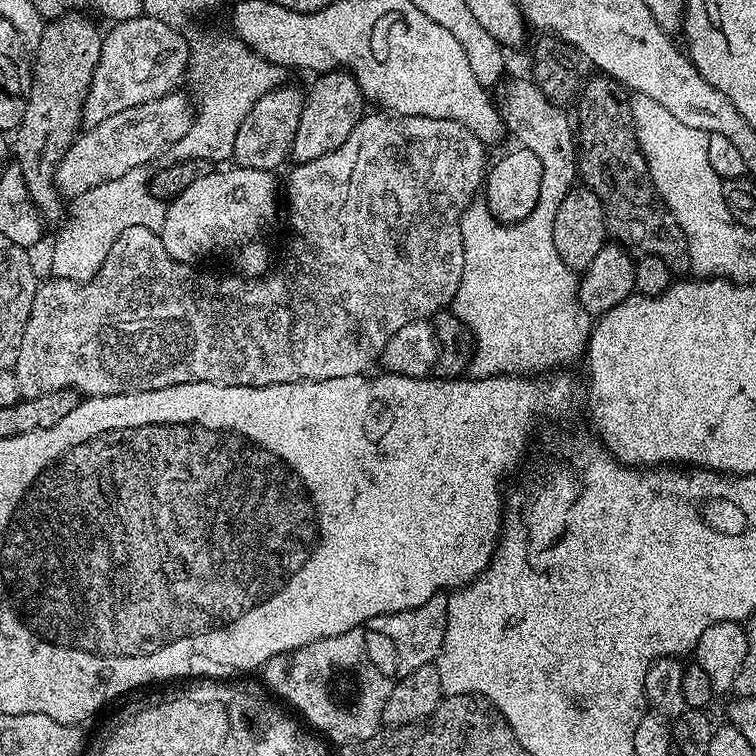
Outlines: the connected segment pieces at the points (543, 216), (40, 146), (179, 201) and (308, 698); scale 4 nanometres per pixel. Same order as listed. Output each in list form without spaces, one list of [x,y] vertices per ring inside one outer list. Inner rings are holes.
[[[541,188],[540,202],[544,203],[533,210],[526,219],[520,223],[499,223],[492,215],[488,205],[484,202],[473,202],[471,206],[462,214],[460,225],[462,226],[462,246],[464,247],[464,265],[462,266],[462,282],[456,291],[456,297],[452,299],[451,311],[456,313],[458,319],[463,320],[472,330],[472,335],[476,342],[476,350],[472,354],[472,367],[470,369],[473,377],[478,376],[507,376],[509,374],[548,374],[551,368],[560,368],[563,364],[572,364],[576,359],[583,357],[588,351],[588,339],[592,333],[594,317],[582,306],[580,301],[580,282],[577,273],[573,269],[567,268],[558,258],[558,250],[554,250],[554,215],[548,204],[550,200],[550,190]]]
[[[79,11],[59,16],[57,20],[49,20],[42,30],[42,38],[34,45],[36,60],[31,61],[32,85],[26,102],[26,114],[22,114],[22,122],[14,130],[14,160],[20,165],[26,178],[26,186],[30,190],[30,198],[40,210],[45,221],[59,221],[66,212],[65,197],[56,189],[56,168],[63,160],[66,150],[76,139],[82,128],[82,113],[86,94],[90,90],[90,82],[94,78],[94,66],[98,66],[98,58],[102,54],[102,32],[96,29]]]
[[[228,167],[232,168],[225,172],[213,170],[198,178],[198,182],[186,186],[180,196],[173,198],[165,207],[162,230],[158,235],[162,246],[166,246],[166,254],[170,254],[172,260],[196,266],[201,263],[199,260],[208,260],[211,256],[232,256],[233,262],[241,268],[237,269],[245,277],[263,276],[269,271],[270,263],[268,264],[268,248],[260,241],[260,235],[276,220],[276,203],[281,203],[282,188],[279,183],[276,185],[276,172]]]
[[[359,627],[346,630],[346,634],[334,634],[334,638],[310,642],[310,646],[293,652],[278,654],[264,663],[263,683],[289,709],[297,708],[305,725],[313,724],[308,726],[321,737],[329,736],[336,746],[370,738],[381,731],[382,710],[386,698],[390,698],[393,681],[372,661],[367,638],[365,629]]]

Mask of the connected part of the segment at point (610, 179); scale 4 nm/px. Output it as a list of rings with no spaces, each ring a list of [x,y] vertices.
[[[596,74],[593,80],[584,82],[578,92],[578,176],[584,179],[581,180],[583,187],[592,188],[594,194],[598,194],[609,233],[623,247],[662,258],[673,274],[687,273],[690,269],[690,246],[686,234],[652,187],[648,163],[632,129],[632,110],[626,96],[624,100],[624,85],[603,74]]]

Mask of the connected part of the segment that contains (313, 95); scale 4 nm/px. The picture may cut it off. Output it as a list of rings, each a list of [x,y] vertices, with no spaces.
[[[325,72],[313,80],[316,81],[313,82],[312,89],[307,89],[302,118],[298,122],[298,131],[294,133],[291,159],[296,164],[322,158],[322,154],[330,154],[330,150],[338,150],[338,146],[342,146],[342,142],[350,138],[350,130],[358,126],[361,116],[366,112],[364,95],[351,72]]]

